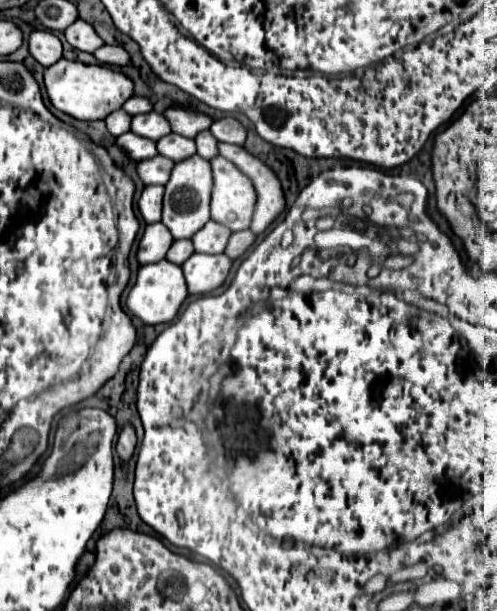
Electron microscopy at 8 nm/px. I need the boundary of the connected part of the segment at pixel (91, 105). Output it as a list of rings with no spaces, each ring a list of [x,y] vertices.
[[[60,59],[44,71],[44,87],[50,103],[58,111],[82,121],[106,119],[106,115],[120,109],[124,101],[132,97],[132,81],[124,73],[112,71],[104,65],[84,65],[68,59]]]

